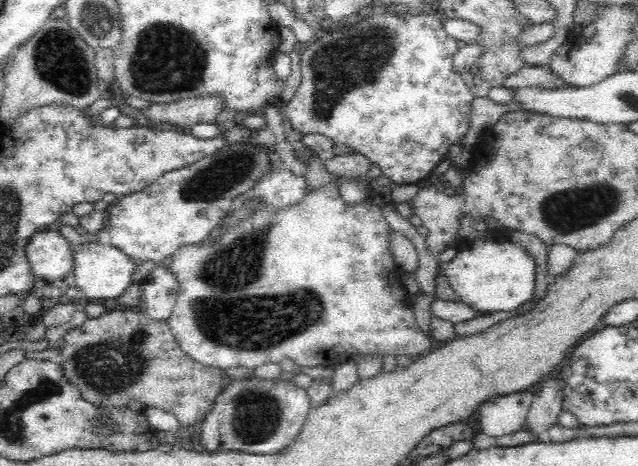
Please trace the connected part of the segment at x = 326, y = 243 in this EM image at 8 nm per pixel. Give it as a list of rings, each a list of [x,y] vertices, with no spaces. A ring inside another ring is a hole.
[[[332,176],[328,182],[310,189],[304,198],[294,204],[274,206],[269,202],[254,203],[247,208],[242,218],[223,227],[221,234],[210,243],[198,242],[180,246],[174,254],[170,254],[172,262],[168,266],[178,283],[175,307],[167,320],[177,340],[177,345],[196,362],[222,370],[231,367],[256,368],[270,362],[279,363],[283,357],[288,357],[300,367],[321,365],[330,367],[330,364],[343,354],[356,356],[365,351],[366,353],[384,353],[384,356],[404,355],[412,358],[430,354],[433,349],[431,335],[424,333],[418,327],[410,305],[402,302],[404,294],[397,290],[400,273],[396,271],[397,264],[390,253],[390,234],[393,228],[384,216],[383,206],[376,204],[369,196],[362,198],[360,202],[346,202],[340,194],[338,178]]]

